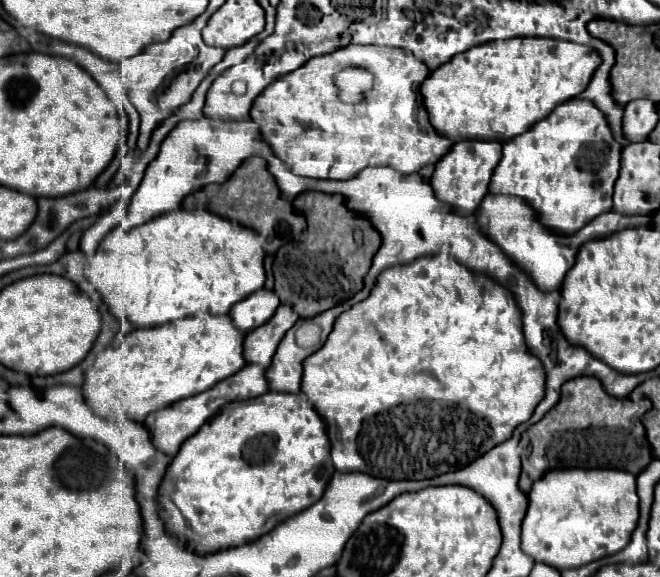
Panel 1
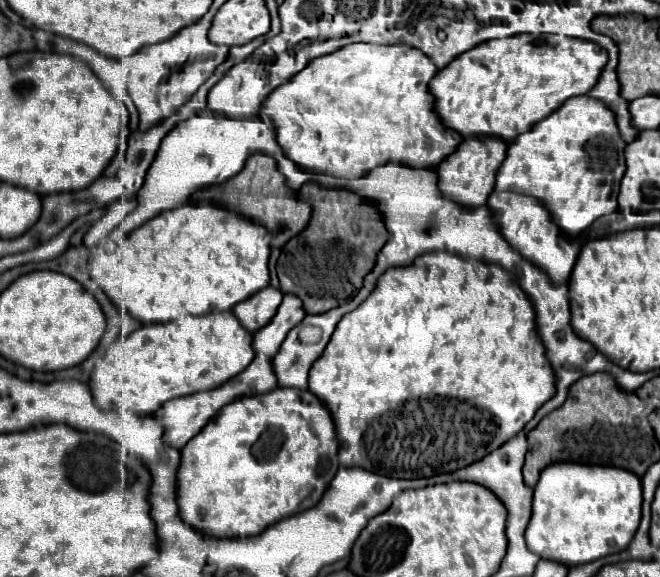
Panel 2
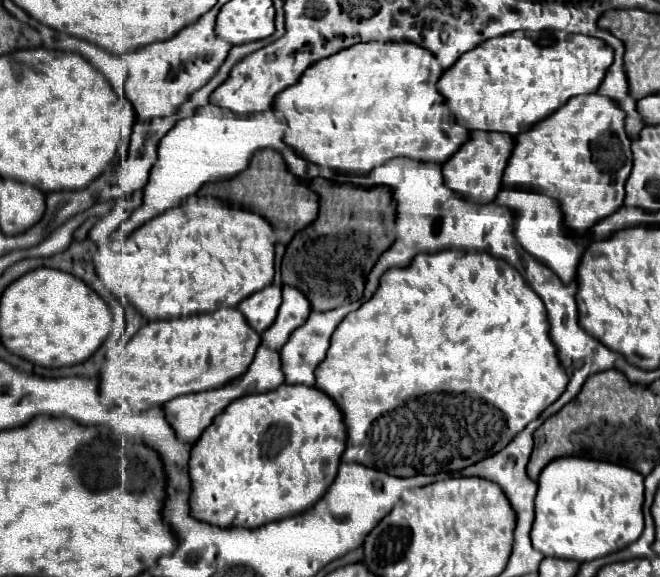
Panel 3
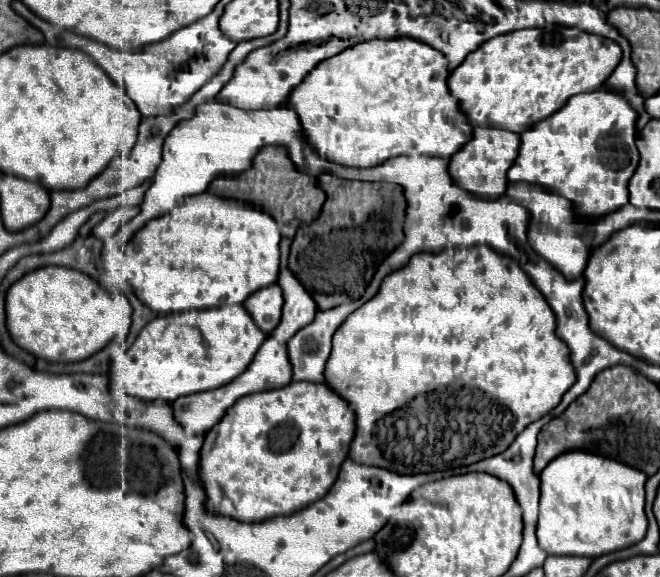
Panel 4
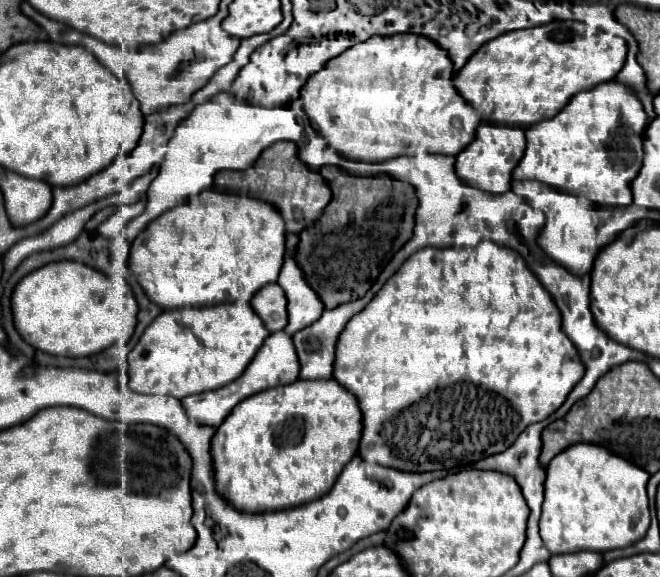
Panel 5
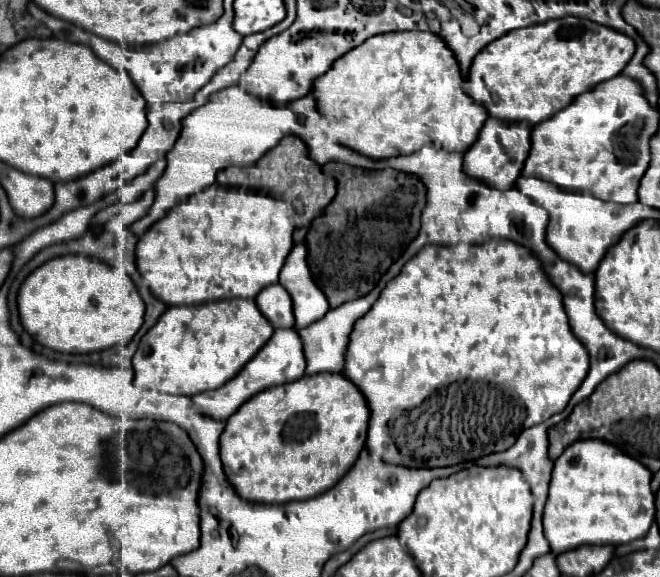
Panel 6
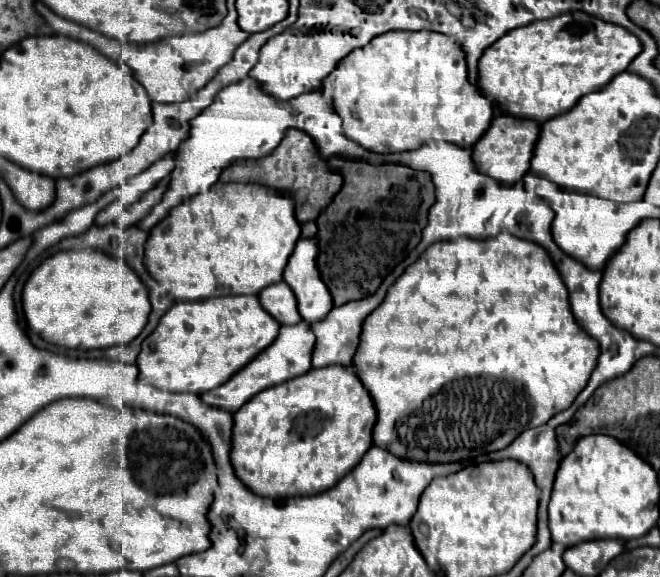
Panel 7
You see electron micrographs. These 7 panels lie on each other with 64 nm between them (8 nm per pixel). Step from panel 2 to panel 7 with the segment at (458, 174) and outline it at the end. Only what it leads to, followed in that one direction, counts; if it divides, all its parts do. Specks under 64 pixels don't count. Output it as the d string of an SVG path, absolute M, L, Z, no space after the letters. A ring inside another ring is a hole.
M498 116L492 120L490 128L482 134L482 138L472 146L472 162L480 174L486 174L494 180L500 180L502 186L512 186L528 172L530 158L534 152L534 142L538 138L538 128L534 120Z

